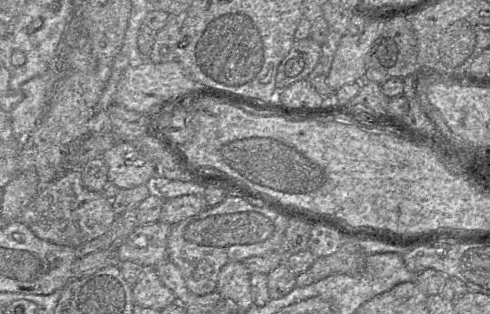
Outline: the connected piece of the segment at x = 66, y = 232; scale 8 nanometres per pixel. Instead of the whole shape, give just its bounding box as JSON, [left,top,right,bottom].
[18,168,116,248]

